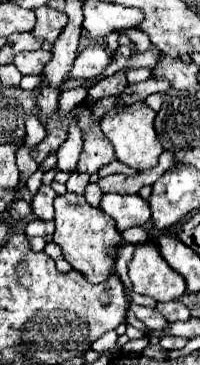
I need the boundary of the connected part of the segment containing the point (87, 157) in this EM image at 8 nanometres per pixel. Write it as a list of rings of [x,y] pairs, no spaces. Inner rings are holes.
[[[86,101],[86,103],[88,103],[88,107],[78,119],[78,125],[82,127],[82,133],[84,133],[84,149],[80,153],[78,171],[96,173],[102,165],[114,161],[116,157],[114,157],[114,149],[110,147],[110,141],[104,137],[98,123],[90,119],[90,103],[92,101]]]

